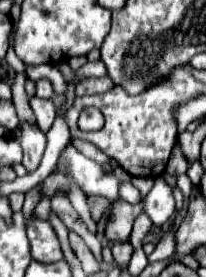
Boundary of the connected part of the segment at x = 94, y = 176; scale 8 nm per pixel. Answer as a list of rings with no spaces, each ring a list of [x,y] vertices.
[[[71,145],[65,147],[55,169],[59,173],[69,173],[85,195],[103,195],[107,199],[117,199],[119,185],[131,179],[131,175],[127,175],[127,171],[121,167],[113,169],[113,173],[107,173],[101,165],[87,159]]]

